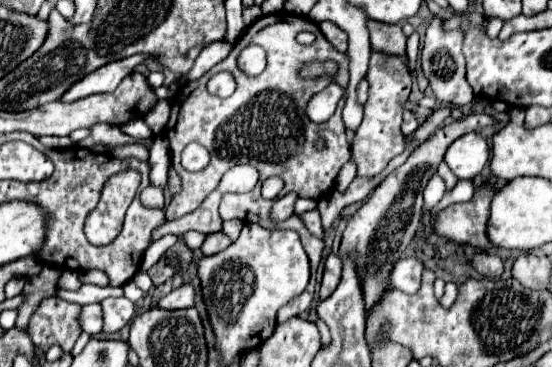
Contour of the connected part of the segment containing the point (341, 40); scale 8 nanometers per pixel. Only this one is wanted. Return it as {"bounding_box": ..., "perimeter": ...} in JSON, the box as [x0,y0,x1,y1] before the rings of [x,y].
{"bounding_box":[320,21,348,51],"perimeter":[[[322,21],[320,23],[320,31],[328,37],[328,41],[338,49],[338,51],[346,51],[348,49],[348,33],[342,31],[338,25],[330,23],[330,21]]]}

